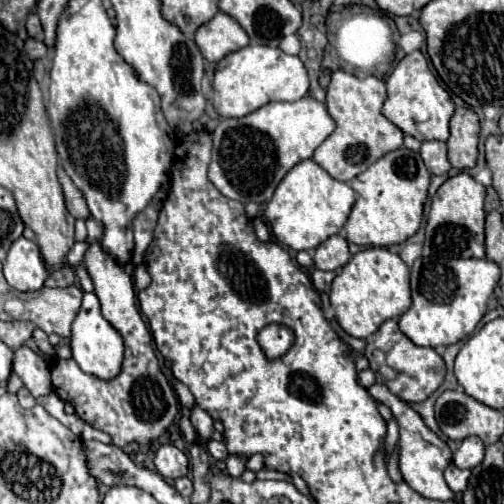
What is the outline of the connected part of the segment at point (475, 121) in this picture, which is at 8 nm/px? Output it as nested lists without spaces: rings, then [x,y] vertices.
[[[459,107],[451,119],[451,137],[447,139],[449,163],[457,169],[471,169],[477,163],[479,117],[473,109]]]

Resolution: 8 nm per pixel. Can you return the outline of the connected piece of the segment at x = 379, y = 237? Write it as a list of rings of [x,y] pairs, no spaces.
[[[405,147],[383,155],[367,171],[351,181],[357,201],[345,223],[347,241],[365,247],[387,247],[403,243],[417,233],[423,219],[423,203],[427,199],[431,173],[419,153]]]

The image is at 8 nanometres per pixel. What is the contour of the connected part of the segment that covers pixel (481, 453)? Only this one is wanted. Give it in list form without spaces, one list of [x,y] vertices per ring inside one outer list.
[[[467,437],[465,441],[461,441],[457,453],[453,455],[453,463],[459,469],[473,469],[477,467],[477,463],[481,463],[481,459],[485,457],[485,445],[479,437]]]

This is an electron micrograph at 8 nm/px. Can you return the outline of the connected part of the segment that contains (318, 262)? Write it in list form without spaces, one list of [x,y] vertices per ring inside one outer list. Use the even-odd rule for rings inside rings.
[[[341,235],[329,237],[325,243],[321,243],[315,249],[315,255],[313,255],[315,267],[323,271],[339,271],[349,259],[351,259],[351,253],[347,249],[347,241]]]

